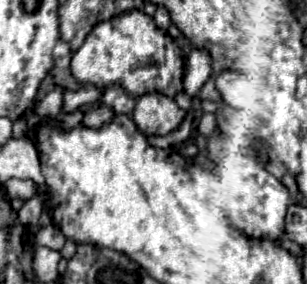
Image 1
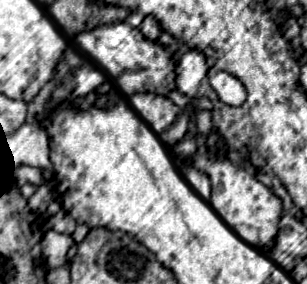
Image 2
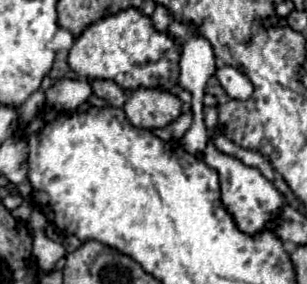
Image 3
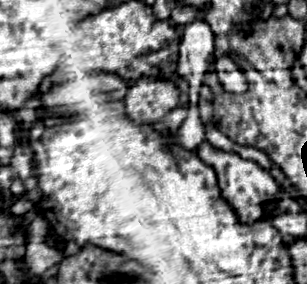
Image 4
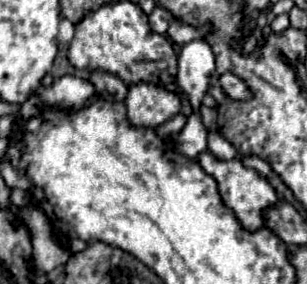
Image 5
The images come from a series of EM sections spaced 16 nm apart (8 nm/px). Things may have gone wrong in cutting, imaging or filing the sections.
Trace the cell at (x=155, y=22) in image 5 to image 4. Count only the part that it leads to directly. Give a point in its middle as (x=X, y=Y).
(x=163, y=7)

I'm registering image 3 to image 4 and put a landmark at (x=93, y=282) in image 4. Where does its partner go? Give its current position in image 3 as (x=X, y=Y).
(x=94, y=278)

